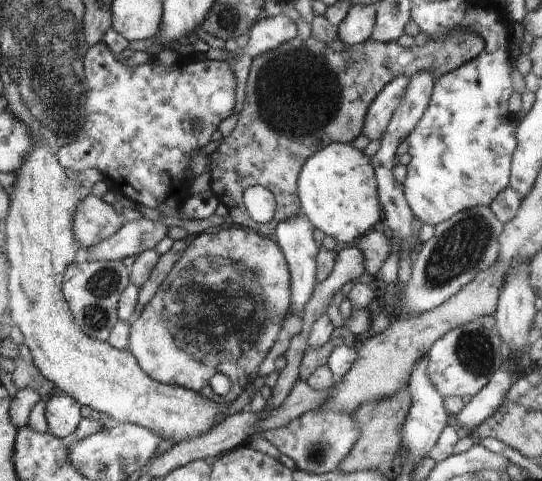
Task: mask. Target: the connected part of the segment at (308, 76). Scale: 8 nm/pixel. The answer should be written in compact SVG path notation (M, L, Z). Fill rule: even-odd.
M456 28L442 40L428 40L422 46L405 48L398 42L381 42L370 37L359 44L345 44L336 37L324 43L314 36L302 39L298 34L294 39L262 53L252 60L245 99L236 127L221 141L208 149L210 159L210 191L214 192L219 203L223 203L232 217L233 225L258 232L262 236L274 238L276 226L294 214L299 207L297 181L304 162L318 150L338 142L350 145L363 133L365 115L374 98L395 77L411 78L420 72L429 72L433 81L439 80L452 70L479 56L485 47L483 38L467 28ZM284 115L294 115L296 119L288 121ZM250 186L262 186L269 189L275 197L274 217L265 224L256 223L243 202L243 193Z

